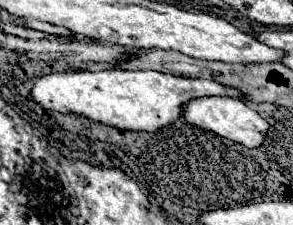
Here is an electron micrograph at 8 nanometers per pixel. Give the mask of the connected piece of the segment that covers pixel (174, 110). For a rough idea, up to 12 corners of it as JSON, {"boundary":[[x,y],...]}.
{"boundary":[[154,70],[48,74],[32,98],[120,130],[156,132],[186,102],[244,92]]}

